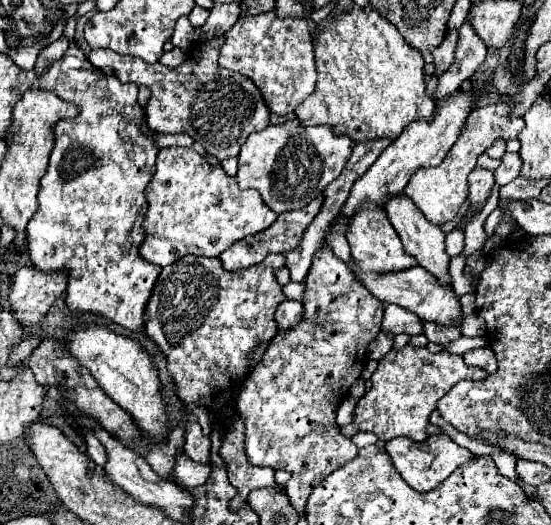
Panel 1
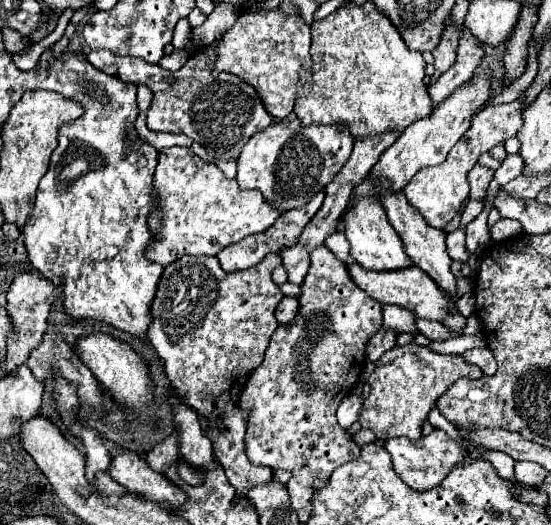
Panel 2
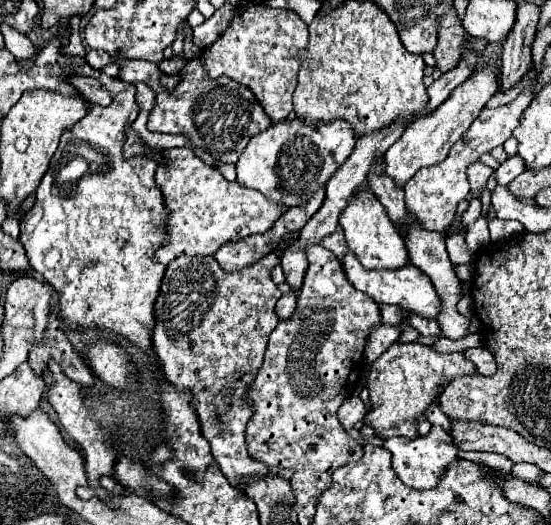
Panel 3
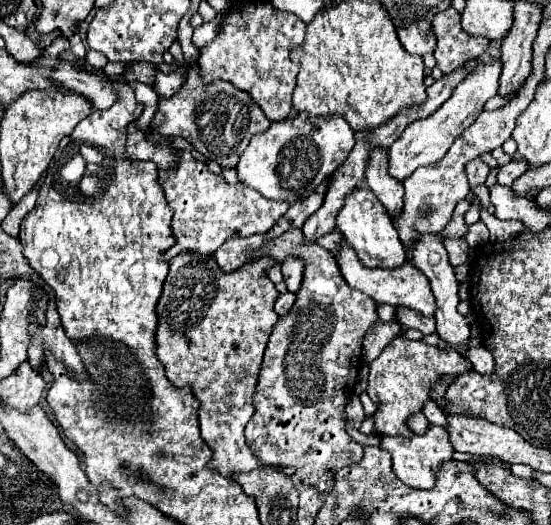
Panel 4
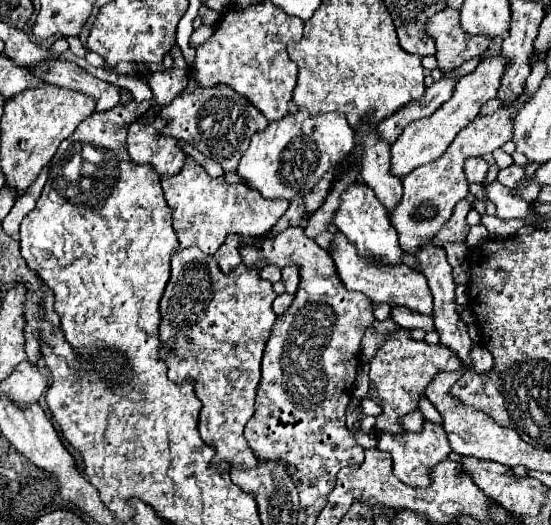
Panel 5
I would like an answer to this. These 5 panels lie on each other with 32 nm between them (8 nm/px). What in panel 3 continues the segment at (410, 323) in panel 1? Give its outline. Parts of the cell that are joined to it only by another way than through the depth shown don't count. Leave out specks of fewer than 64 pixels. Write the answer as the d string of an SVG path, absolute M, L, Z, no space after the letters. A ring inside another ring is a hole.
M380 306L380 314L382 314L382 324L386 326L398 326L402 332L410 328L408 314L400 306Z

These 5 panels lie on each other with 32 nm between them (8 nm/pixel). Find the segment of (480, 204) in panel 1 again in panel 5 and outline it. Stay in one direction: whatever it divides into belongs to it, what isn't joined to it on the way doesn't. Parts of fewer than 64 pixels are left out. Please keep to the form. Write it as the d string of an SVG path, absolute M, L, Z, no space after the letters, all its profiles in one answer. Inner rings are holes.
M470 158L464 164L464 172L468 182L484 182L488 174L488 164L482 158Z

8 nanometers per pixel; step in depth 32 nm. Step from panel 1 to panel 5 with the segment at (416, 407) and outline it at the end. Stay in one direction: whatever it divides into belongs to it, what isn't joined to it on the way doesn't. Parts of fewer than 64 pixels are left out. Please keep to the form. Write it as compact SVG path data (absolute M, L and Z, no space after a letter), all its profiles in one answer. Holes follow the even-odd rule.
M404 328L394 332L386 340L386 344L378 350L378 354L370 360L370 380L374 384L370 384L368 396L382 408L382 414L376 416L376 430L392 434L406 432L400 420L406 414L418 410L420 400L426 396L424 390L428 382L434 380L438 372L456 372L456 370L464 370L464 366L462 360L450 348L442 344L430 346L426 342L416 342L408 336L408 330Z

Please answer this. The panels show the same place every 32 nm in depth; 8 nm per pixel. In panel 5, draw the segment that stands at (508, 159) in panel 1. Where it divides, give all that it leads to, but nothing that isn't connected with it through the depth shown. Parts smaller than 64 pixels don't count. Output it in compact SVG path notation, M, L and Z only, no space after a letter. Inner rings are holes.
M510 164L508 168L502 168L498 172L498 182L500 184L506 184L510 188L514 188L518 184L518 180L524 176L524 170L526 166L520 166L520 164Z

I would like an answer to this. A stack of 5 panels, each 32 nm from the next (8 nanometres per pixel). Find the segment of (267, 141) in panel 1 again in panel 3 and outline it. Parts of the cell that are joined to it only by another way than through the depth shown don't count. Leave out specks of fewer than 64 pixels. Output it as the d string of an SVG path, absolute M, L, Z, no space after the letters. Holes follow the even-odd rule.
M294 118L270 124L268 130L252 136L240 154L236 162L238 184L244 188L254 188L268 200L286 208L302 206L314 196L314 190L322 188L334 170L346 162L354 142L354 132L350 130L348 122L342 120L330 124L304 124L300 118Z

